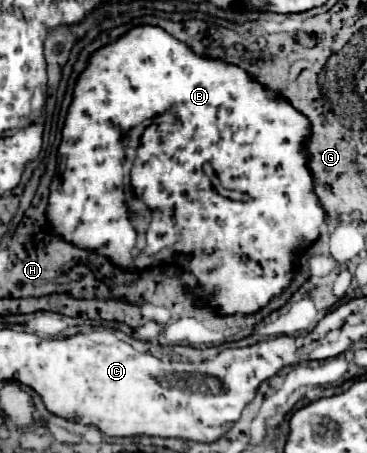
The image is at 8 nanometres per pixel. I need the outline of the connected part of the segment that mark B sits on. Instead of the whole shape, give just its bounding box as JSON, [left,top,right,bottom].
[46,28,324,314]

